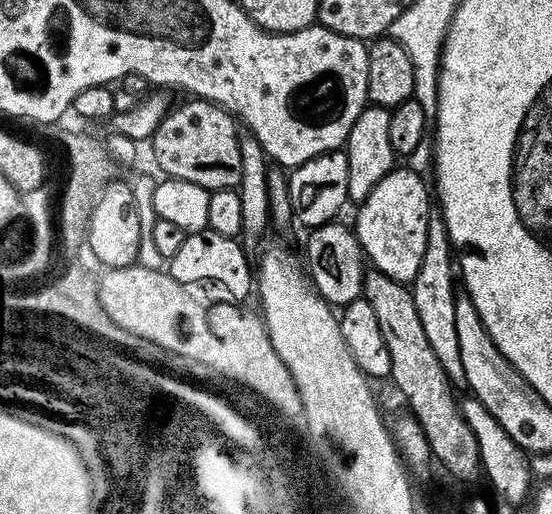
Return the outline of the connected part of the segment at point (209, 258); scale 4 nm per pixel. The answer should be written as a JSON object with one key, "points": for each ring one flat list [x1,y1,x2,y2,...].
{"points":[[199,230,186,234,178,252,167,259,166,273,176,282,193,284,192,282,217,282,225,290,227,297,241,300,254,290,254,266,250,256,244,251,243,245,236,238,222,236,222,232]]}

